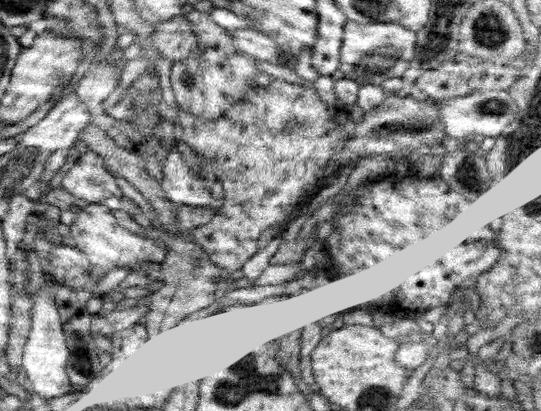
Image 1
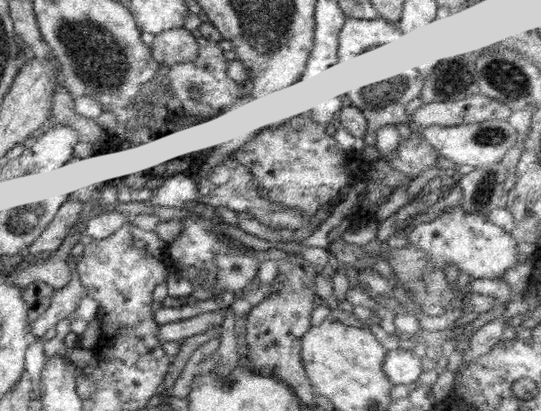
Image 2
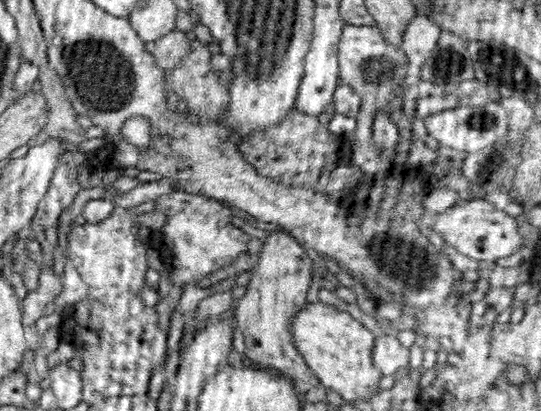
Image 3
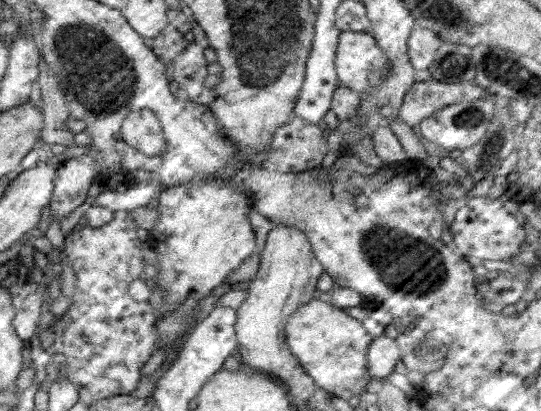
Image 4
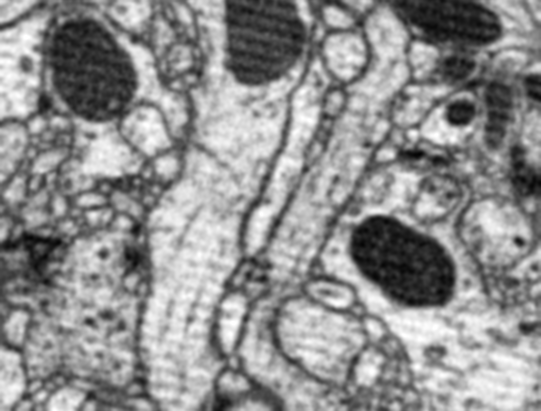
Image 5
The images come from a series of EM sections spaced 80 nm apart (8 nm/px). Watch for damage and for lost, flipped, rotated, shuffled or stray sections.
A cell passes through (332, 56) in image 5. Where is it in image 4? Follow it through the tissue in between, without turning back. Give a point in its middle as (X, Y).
(359, 65)

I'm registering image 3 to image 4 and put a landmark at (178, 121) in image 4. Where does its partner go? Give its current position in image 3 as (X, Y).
(176, 127)

